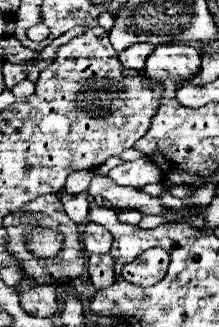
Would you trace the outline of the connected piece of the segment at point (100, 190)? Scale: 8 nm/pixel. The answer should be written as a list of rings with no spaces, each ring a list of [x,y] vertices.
[[[95,170],[93,174],[93,180],[89,184],[89,194],[99,194],[115,210],[139,210],[143,214],[167,214],[169,220],[181,218],[181,214],[163,210],[159,198],[147,196],[145,192],[135,190],[135,188],[119,186],[107,174],[101,174],[99,170]]]

